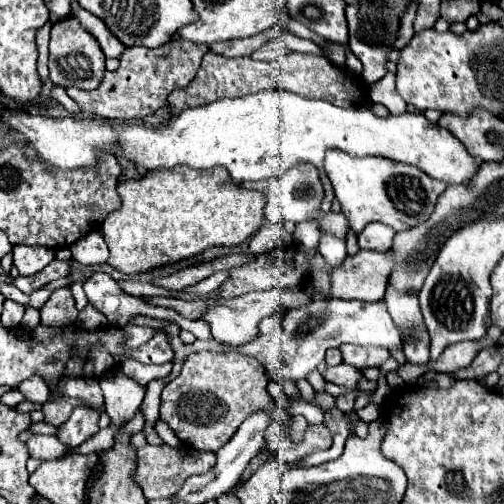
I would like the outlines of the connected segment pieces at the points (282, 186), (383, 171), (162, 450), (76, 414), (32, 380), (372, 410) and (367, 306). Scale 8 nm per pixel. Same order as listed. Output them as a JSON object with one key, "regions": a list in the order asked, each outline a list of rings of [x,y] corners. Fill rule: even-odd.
{"regions":[[[[307,163],[307,165],[293,167],[285,175],[273,177],[269,181],[269,193],[267,193],[267,203],[263,211],[265,211],[265,219],[273,225],[275,223],[283,225],[287,221],[301,223],[301,221],[307,221],[309,215],[317,211],[317,207],[321,207],[321,201],[323,201],[323,185],[321,185],[319,173],[313,165]]],[[[327,151],[325,173],[335,189],[335,197],[341,203],[341,211],[355,233],[363,231],[363,227],[373,221],[385,223],[395,231],[417,227],[429,219],[437,197],[447,187],[417,167],[395,163],[383,157],[351,157],[341,151]]],[[[145,445],[143,449],[137,451],[139,463],[137,463],[137,471],[135,471],[135,479],[139,483],[139,487],[145,493],[145,499],[157,499],[157,497],[171,497],[175,495],[181,485],[185,483],[187,477],[191,475],[203,475],[207,473],[213,465],[215,465],[215,453],[209,451],[197,451],[189,445],[181,445],[179,449],[173,449],[169,445]]],[[[77,407],[69,417],[69,421],[59,427],[59,439],[67,443],[71,449],[75,449],[99,431],[97,421],[99,421],[99,413],[95,409]]],[[[31,375],[27,381],[19,385],[19,391],[33,403],[47,403],[49,401],[49,387],[41,375]]],[[[367,405],[367,407],[363,407],[363,409],[359,409],[357,411],[357,417],[361,419],[361,421],[365,421],[365,423],[369,423],[369,421],[375,421],[377,417],[379,417],[379,407],[377,405]]],[[[321,299],[311,301],[305,307],[291,309],[283,315],[281,327],[271,337],[265,357],[269,371],[277,371],[287,379],[305,379],[309,371],[313,371],[323,359],[329,347],[339,347],[343,343],[351,345],[373,345],[385,349],[401,349],[403,347],[403,327],[395,325],[391,315],[387,313],[385,301],[345,301],[345,299]],[[277,339],[281,339],[281,353],[277,353]]]]}

